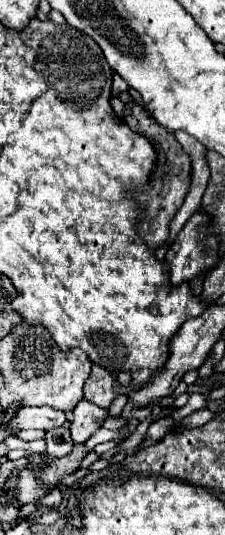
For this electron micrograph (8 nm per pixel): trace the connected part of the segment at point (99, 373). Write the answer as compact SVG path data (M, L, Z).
M93 365L91 375L85 383L85 399L89 399L89 401L97 403L99 407L107 409L115 399L113 383L115 383L115 379L111 377L111 373L105 367Z

